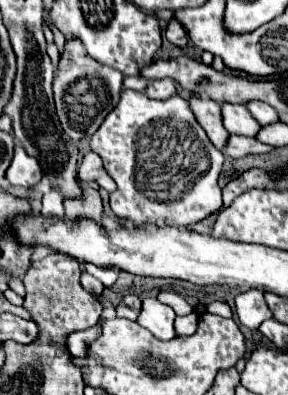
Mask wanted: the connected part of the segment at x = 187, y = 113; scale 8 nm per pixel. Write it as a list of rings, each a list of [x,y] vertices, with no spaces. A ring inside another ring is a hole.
[[[123,90],[119,106],[115,106],[101,128],[91,136],[91,150],[101,156],[107,174],[117,184],[117,190],[111,194],[111,210],[121,220],[129,220],[133,224],[171,222],[173,226],[189,226],[219,212],[223,206],[217,184],[223,166],[223,154],[213,144],[209,144],[209,138],[195,120],[189,102],[177,94],[161,102],[147,98],[143,92]]]

